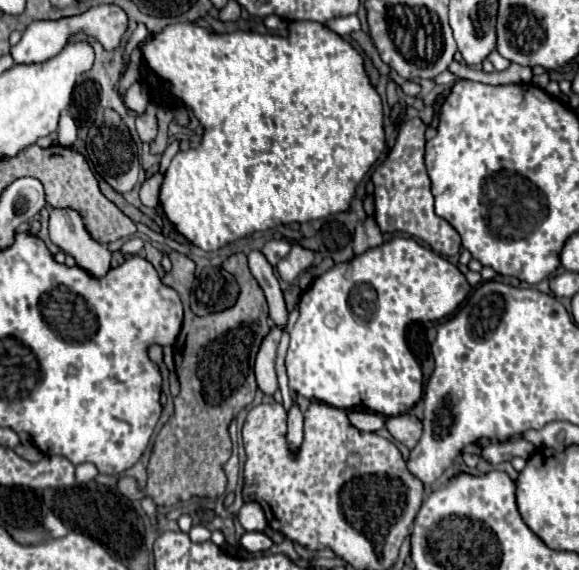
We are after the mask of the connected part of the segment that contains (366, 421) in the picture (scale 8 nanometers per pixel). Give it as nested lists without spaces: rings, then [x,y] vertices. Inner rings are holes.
[[[348,412],[350,416],[350,422],[358,428],[358,430],[364,430],[364,432],[378,432],[386,426],[386,418],[376,414],[376,412]]]

